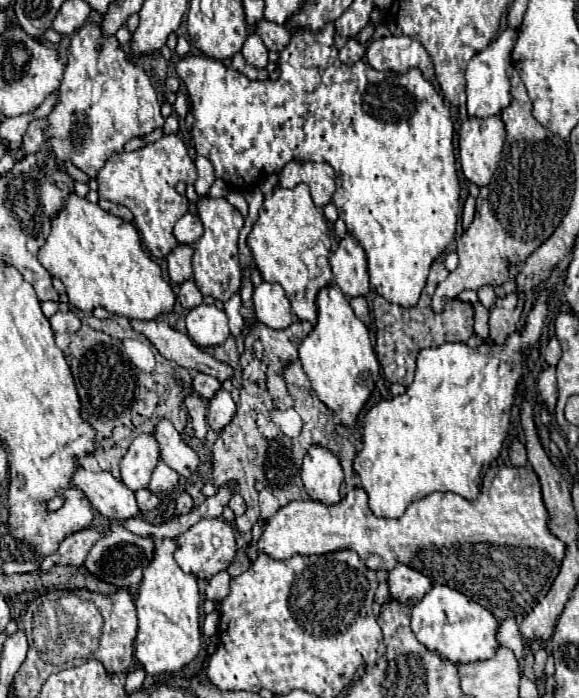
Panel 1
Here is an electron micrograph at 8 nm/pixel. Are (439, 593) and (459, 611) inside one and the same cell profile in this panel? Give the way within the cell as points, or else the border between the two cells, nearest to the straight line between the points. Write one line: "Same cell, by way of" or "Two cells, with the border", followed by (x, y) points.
Same cell, by way of (452, 600)

